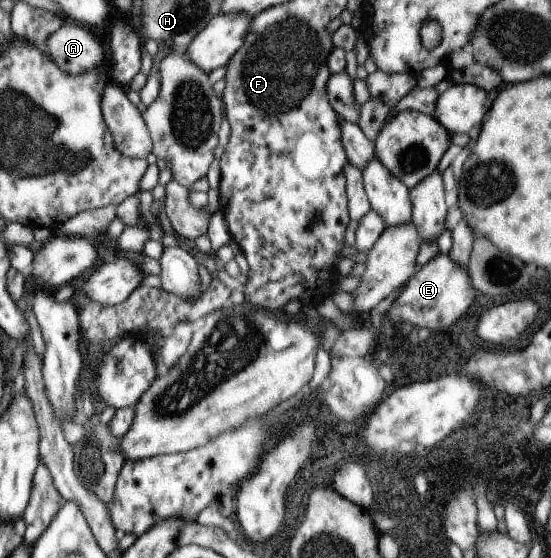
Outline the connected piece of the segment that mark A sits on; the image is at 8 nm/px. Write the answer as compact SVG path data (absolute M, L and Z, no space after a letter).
M66 20L46 39L43 55L72 76L96 70L105 62L103 44L89 28Z

